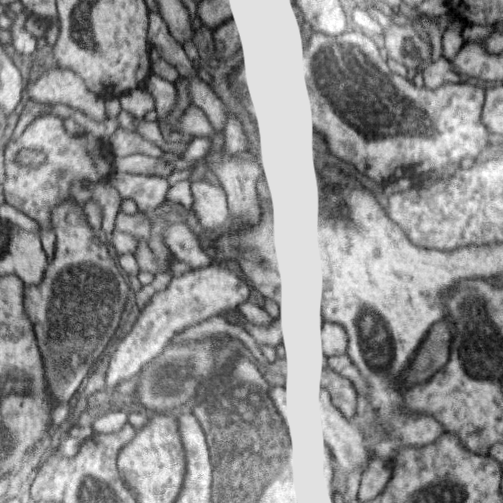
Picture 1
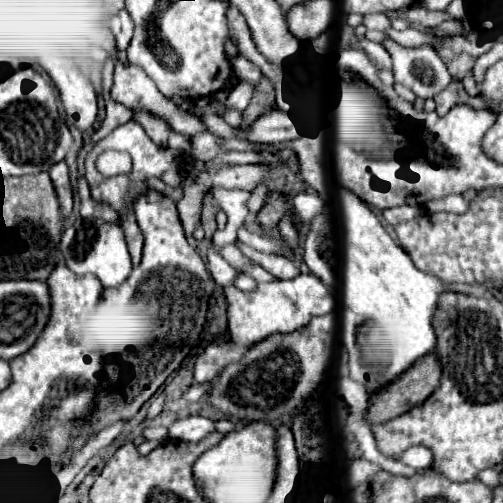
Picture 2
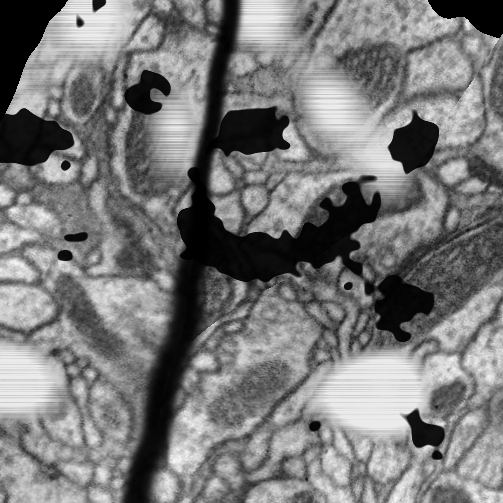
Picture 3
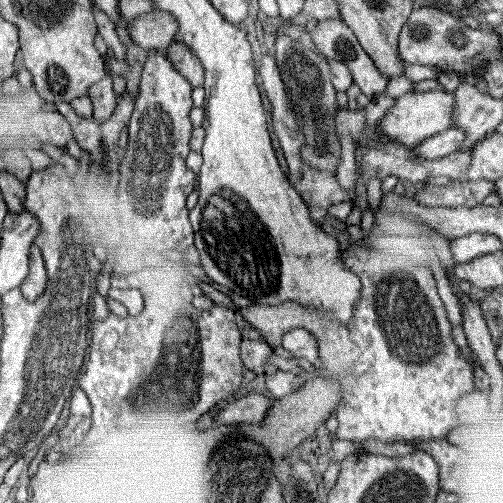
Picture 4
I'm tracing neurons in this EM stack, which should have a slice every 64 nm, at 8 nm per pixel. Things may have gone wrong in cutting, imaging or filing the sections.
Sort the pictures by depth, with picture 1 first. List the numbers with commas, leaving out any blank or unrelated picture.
1, 2, 3, 4

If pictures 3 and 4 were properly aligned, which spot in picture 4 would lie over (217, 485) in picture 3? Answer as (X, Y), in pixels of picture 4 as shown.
(123, 57)

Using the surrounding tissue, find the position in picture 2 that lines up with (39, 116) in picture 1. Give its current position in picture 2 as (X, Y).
(118, 121)

